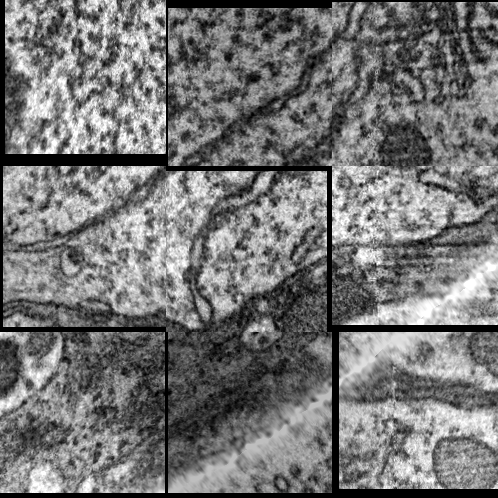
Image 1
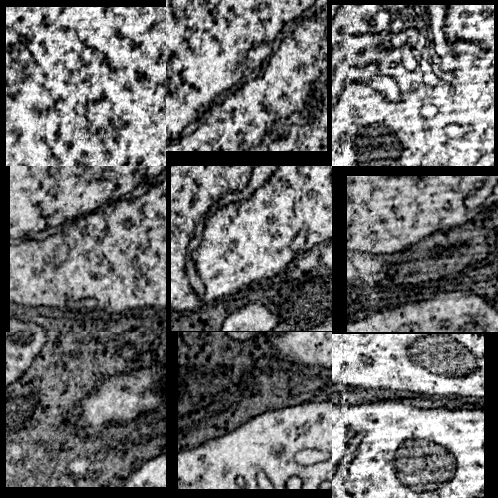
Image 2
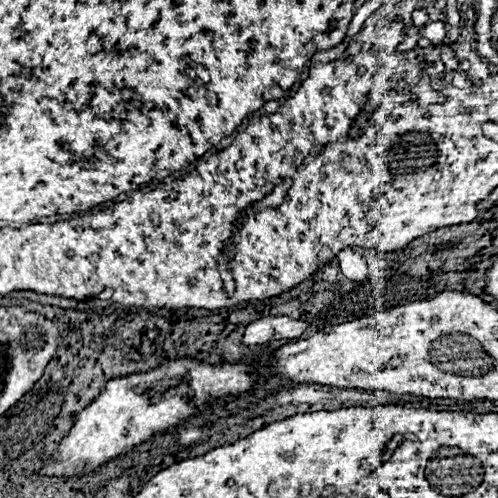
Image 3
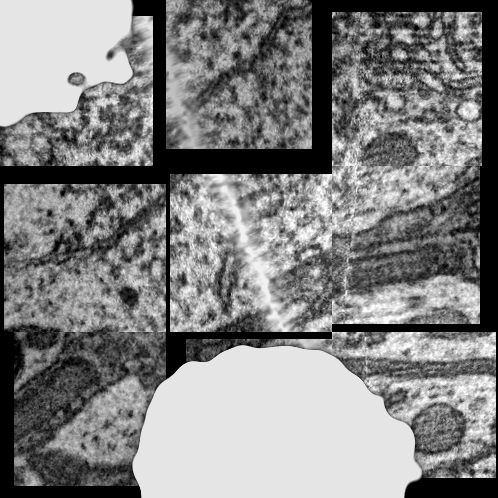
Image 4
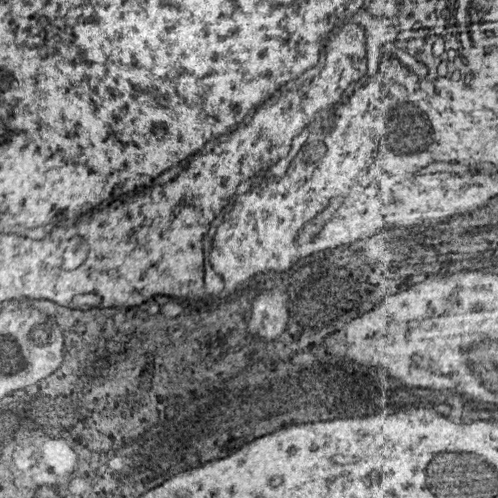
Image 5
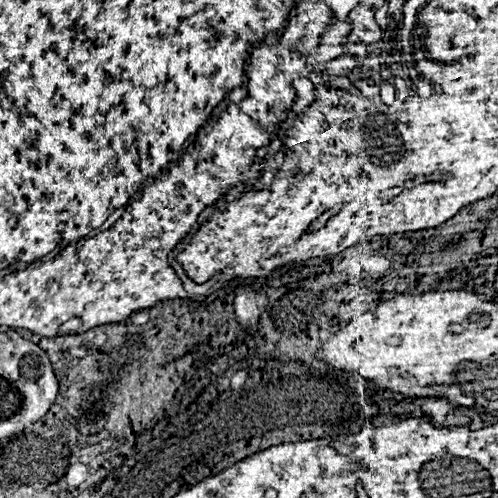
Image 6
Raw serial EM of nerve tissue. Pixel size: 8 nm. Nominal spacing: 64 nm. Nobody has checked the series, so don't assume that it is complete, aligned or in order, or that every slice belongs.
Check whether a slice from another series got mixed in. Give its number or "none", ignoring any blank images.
none

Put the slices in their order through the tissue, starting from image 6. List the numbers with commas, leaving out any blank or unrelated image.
6, 5, 1, 2, 3, 4

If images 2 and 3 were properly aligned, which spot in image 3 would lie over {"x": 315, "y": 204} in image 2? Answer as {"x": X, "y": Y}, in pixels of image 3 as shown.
{"x": 336, "y": 211}

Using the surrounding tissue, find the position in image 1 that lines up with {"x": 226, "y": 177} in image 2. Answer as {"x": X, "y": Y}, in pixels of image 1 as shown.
{"x": 226, "y": 185}

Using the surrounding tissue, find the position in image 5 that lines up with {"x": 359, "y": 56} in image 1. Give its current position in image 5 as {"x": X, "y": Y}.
{"x": 371, "y": 41}

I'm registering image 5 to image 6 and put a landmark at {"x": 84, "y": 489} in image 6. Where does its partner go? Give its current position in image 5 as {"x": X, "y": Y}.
{"x": 95, "y": 447}

